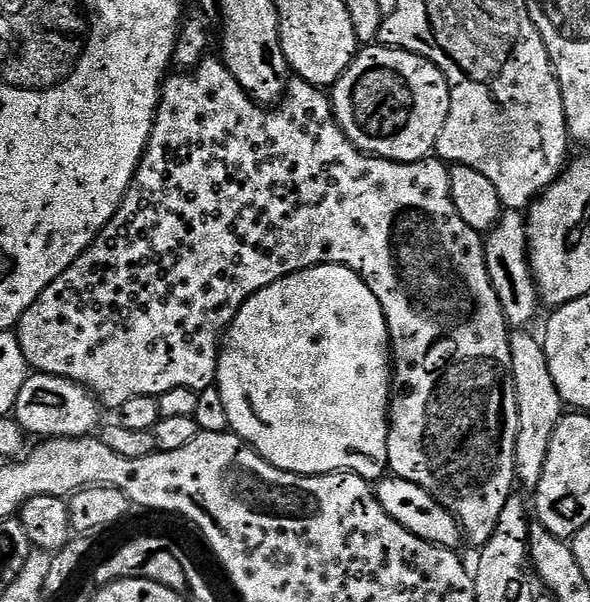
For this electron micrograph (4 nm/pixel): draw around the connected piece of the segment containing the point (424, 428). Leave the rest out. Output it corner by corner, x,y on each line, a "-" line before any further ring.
204,58
199,66
190,73
175,74
168,74
164,82
163,93
159,98
159,112
155,115
155,127
151,130
151,139
147,142
147,152
145,152
143,160
139,163
139,169
135,173
135,180
132,181
131,188
127,190
127,196
123,198
123,204
117,209
115,216
105,225
103,232
89,245
89,249
85,249
85,253
81,253
81,257
77,257
77,261
73,261
73,265
69,265
69,269
65,269
65,273
61,273
61,277
57,277
57,281
53,281
49,285
49,289
45,289
45,293
41,293
41,297
37,297
37,301
33,301
33,305
29,309
25,309
25,313
20,317
17,324
17,334
21,349
27,358
28,368
45,375
56,375
62,379
71,379
75,383
83,384
89,391
98,396
104,408
115,407
115,409
122,409
125,401
129,401
132,397
141,397
142,395
158,397
169,393
169,389
177,389
178,387
188,387
194,391
201,392
215,383
217,369
219,368
219,348
224,335
227,334
228,327
237,317
237,313
245,300
253,297
253,293
273,285
273,281
277,281
281,277
292,275
298,271
304,271
310,267
316,267
319,263
324,262
323,247
327,247
326,258
332,263
341,263
344,267
352,267
354,271
359,272
359,276
374,289
377,301
381,301
383,311
387,314
387,328
391,331
391,346
393,348
393,394
389,408
389,430
387,433
389,437
389,457
387,458
387,463
390,474
397,479
413,481
413,485
421,485
426,491
436,492
439,498
447,504
447,508
463,524
464,536
468,540
472,539
476,545
487,543
497,529
497,521
501,517
501,509
505,509
505,505
511,500
513,494
511,486
516,486
517,483
519,394
515,388
515,374
513,373
513,353
511,352
511,336
513,331
509,326
507,314
503,311
503,306
497,295
497,289
489,275
484,236
480,232
473,230
469,225
465,225
465,221
461,219
461,213
457,213
457,205
453,203
453,197
451,196
451,172
448,164
435,157
428,157
416,163
394,163
388,159
376,159
374,155
360,151
352,143
350,134
340,127
338,120
335,119
335,108
332,106
330,94
326,90
314,87
312,83
307,83
301,78
296,78
288,86
286,96
278,104
277,109
268,109
266,106
256,103
248,95
247,91
235,80
233,73
227,68
226,62
222,58

